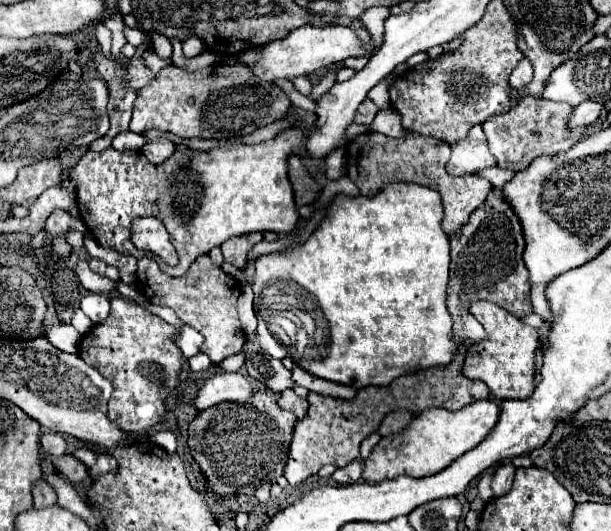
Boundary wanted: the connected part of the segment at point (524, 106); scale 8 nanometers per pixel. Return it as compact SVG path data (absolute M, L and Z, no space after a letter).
M525 96L515 108L511 108L507 114L491 116L483 124L483 132L487 136L487 144L491 154L497 158L497 164L501 168L509 170L525 170L533 158L543 154L557 154L569 150L575 142L587 136L589 126L583 128L567 128L567 120L571 118L573 106L563 102L549 102L549 100L537 100L531 96Z

